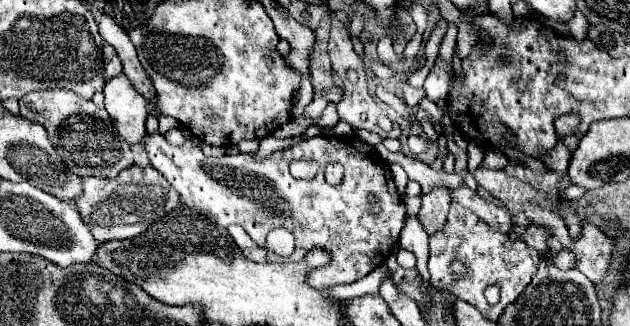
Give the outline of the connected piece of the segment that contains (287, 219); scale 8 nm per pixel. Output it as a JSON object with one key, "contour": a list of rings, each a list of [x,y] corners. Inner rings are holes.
{"contour":[[[158,132],[146,134],[142,144],[150,164],[180,194],[186,208],[204,214],[224,228],[228,228],[228,224],[242,226],[262,248],[266,246],[266,234],[272,228],[290,228],[296,238],[296,250],[286,258],[288,262],[304,260],[314,248],[326,250],[330,254],[330,264],[308,272],[306,282],[312,288],[352,284],[382,266],[394,242],[398,242],[406,220],[406,208],[396,192],[390,168],[380,160],[372,146],[360,142],[356,136],[314,136],[292,148],[274,152],[264,162],[252,160],[250,154],[208,158],[194,142],[188,140],[184,146],[172,146]],[[292,160],[318,162],[320,170],[312,180],[296,180],[288,172]],[[328,162],[340,162],[344,166],[344,180],[338,186],[330,186],[324,180],[324,166]],[[368,194],[380,198],[382,212],[378,216],[368,212]]]}

